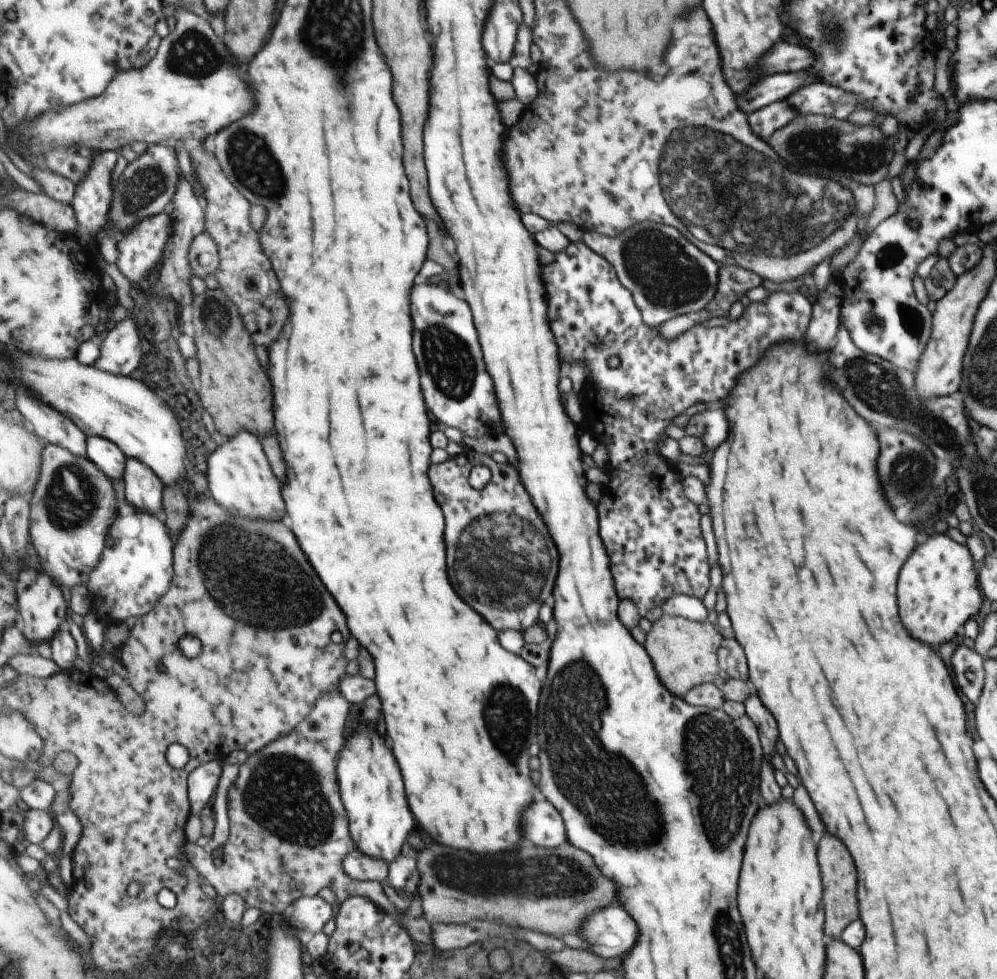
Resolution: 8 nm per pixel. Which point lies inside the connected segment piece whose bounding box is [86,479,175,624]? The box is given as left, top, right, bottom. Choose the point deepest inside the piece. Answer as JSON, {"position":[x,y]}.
{"position":[137,567]}

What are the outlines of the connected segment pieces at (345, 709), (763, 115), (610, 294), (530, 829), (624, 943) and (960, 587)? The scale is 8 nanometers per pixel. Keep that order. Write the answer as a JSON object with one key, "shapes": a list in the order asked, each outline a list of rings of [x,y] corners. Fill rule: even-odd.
{"shapes":[[[[340,692],[326,693],[295,731],[250,755],[241,765],[239,776],[234,782],[235,790],[227,793],[230,837],[223,846],[223,864],[216,868],[210,851],[189,841],[183,848],[185,858],[208,880],[217,900],[239,893],[245,897],[249,907],[257,906],[269,914],[285,914],[297,899],[317,896],[323,888],[330,888],[336,895],[337,905],[357,895],[369,897],[394,917],[403,916],[401,924],[414,941],[434,945],[432,924],[425,916],[406,920],[404,914],[397,914],[395,906],[383,890],[383,885],[379,885],[377,881],[355,880],[344,868],[346,856],[358,850],[358,844],[350,833],[350,818],[342,801],[342,792],[339,792],[337,778],[337,758],[346,743],[346,724],[351,710],[352,704]]],[[[785,100],[773,102],[751,114],[751,132],[761,140],[767,140],[775,130],[791,122],[797,115]]],[[[571,242],[569,248],[565,248],[563,252],[555,253],[555,262],[547,268],[543,268],[543,280],[547,280],[547,300],[551,300],[551,328],[555,328],[555,336],[559,340],[559,348],[563,348],[563,360],[569,362],[569,364],[580,363],[583,361],[590,370],[590,379],[587,384],[587,388],[583,389],[586,394],[584,402],[581,403],[583,408],[583,414],[587,412],[587,424],[591,430],[591,434],[595,438],[597,444],[604,444],[610,448],[610,464],[606,466],[605,470],[610,474],[610,484],[603,489],[604,495],[599,502],[599,510],[601,510],[601,516],[603,516],[603,541],[607,540],[606,548],[610,552],[610,558],[612,561],[612,571],[614,572],[614,578],[616,583],[616,589],[618,590],[618,596],[620,600],[630,599],[637,604],[641,617],[648,619],[649,621],[657,621],[661,618],[662,603],[666,599],[670,599],[672,595],[685,594],[697,599],[702,599],[703,594],[707,592],[707,586],[709,586],[709,580],[707,580],[707,554],[705,554],[705,544],[703,544],[703,538],[701,538],[701,532],[699,532],[699,512],[695,508],[695,504],[692,504],[684,495],[681,490],[681,484],[679,484],[679,478],[675,476],[675,472],[669,468],[669,464],[657,454],[657,448],[655,448],[655,442],[657,438],[661,438],[661,434],[664,434],[665,426],[671,422],[671,418],[675,414],[681,414],[685,408],[693,406],[693,404],[699,404],[699,402],[708,402],[713,404],[717,400],[723,400],[733,384],[735,384],[735,378],[747,370],[751,364],[755,364],[755,360],[759,358],[759,354],[769,346],[769,344],[775,344],[775,342],[783,342],[783,340],[799,340],[803,334],[805,334],[805,328],[807,328],[807,322],[809,322],[809,316],[811,316],[811,304],[803,298],[803,296],[797,292],[771,292],[761,302],[749,302],[745,308],[743,308],[742,314],[736,320],[721,322],[709,322],[709,323],[696,323],[691,326],[687,332],[683,332],[681,336],[673,338],[673,340],[665,340],[659,336],[657,328],[651,328],[649,324],[643,319],[642,313],[639,311],[638,305],[635,303],[635,298],[631,294],[630,290],[627,290],[615,268],[605,258],[602,258],[599,254],[596,254],[591,248],[587,247],[587,244],[581,242]],[[611,356],[617,356],[620,360],[618,367],[611,368],[609,366],[609,358]]],[[[535,800],[523,812],[523,836],[537,847],[557,849],[568,841],[563,816],[549,800]]],[[[612,903],[593,912],[579,935],[586,938],[590,951],[596,956],[617,959],[637,944],[639,926],[621,904]]],[[[946,535],[926,536],[923,544],[905,560],[897,578],[897,608],[907,634],[931,646],[951,640],[957,628],[961,628],[981,606],[981,594],[975,580],[978,580],[978,574],[975,574],[973,559],[966,546],[955,544]]]]}

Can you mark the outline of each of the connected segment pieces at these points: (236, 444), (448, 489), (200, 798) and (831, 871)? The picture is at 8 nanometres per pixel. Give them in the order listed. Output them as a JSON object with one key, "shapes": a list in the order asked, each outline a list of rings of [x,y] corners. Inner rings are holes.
{"shapes":[[[[243,429],[228,438],[208,458],[206,474],[212,495],[237,518],[279,520],[285,516],[285,500],[281,496],[281,482],[273,474],[261,438]]],[[[468,449],[460,455],[449,457],[445,464],[433,464],[431,480],[435,484],[435,496],[439,496],[439,504],[443,504],[443,510],[447,512],[447,562],[451,568],[451,580],[455,580],[455,588],[459,588],[459,596],[463,596],[463,600],[467,600],[477,612],[487,616],[487,620],[491,620],[491,624],[495,624],[499,630],[523,633],[526,628],[537,624],[545,600],[553,596],[553,586],[557,582],[555,572],[559,566],[557,550],[551,554],[545,538],[549,536],[547,524],[543,522],[541,514],[537,514],[529,492],[521,484],[519,470],[511,464],[493,459],[491,455]],[[480,465],[492,472],[492,478],[485,488],[475,490],[469,484],[469,474],[475,466]]],[[[211,761],[196,768],[189,778],[191,814],[199,812],[209,804],[209,800],[216,795],[224,771],[221,761]]],[[[823,836],[819,840],[819,864],[823,864],[823,884],[827,884],[827,896],[823,896],[823,904],[827,904],[827,936],[839,938],[843,928],[857,918],[857,898],[855,898],[855,866],[847,848],[833,836]]]]}

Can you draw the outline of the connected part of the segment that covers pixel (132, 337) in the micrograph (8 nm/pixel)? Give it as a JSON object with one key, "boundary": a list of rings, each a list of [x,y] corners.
{"boundary":[[[131,316],[125,317],[108,331],[100,344],[100,357],[93,365],[116,375],[133,375],[145,356],[142,338],[137,322]]]}

